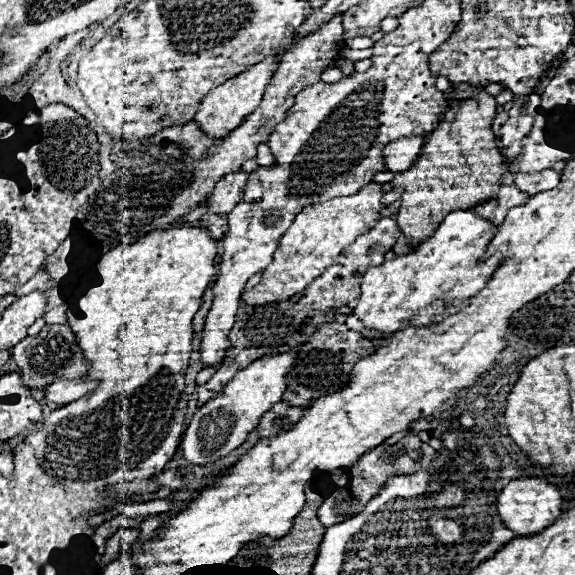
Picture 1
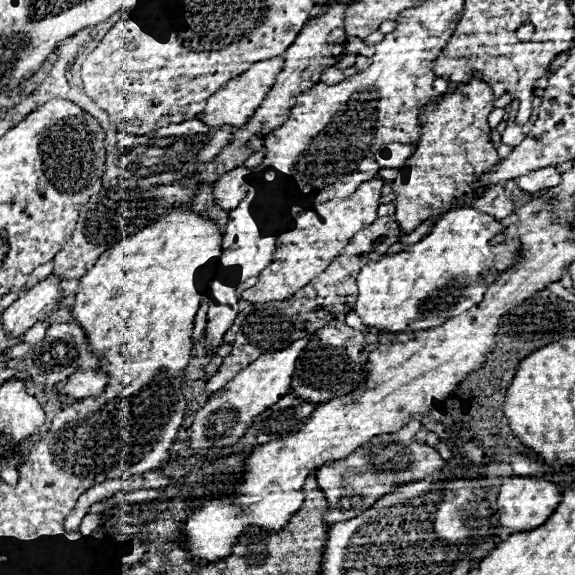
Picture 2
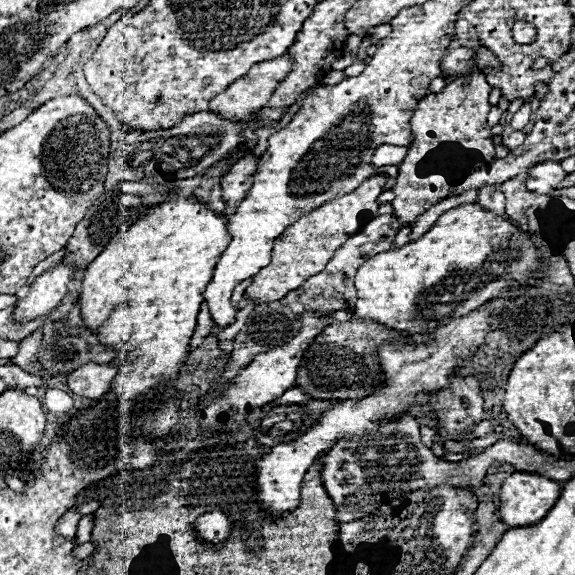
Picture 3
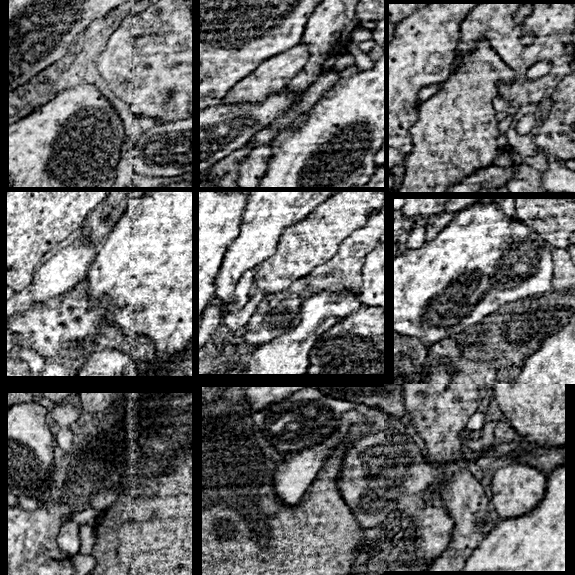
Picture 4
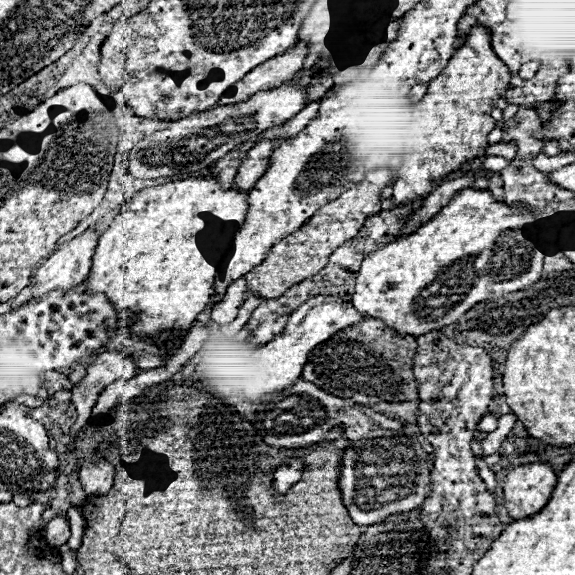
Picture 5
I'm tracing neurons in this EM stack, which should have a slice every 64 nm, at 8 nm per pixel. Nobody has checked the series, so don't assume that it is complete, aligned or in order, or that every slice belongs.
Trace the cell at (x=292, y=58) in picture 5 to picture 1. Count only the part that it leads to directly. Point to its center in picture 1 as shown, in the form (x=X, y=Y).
(x=224, y=109)

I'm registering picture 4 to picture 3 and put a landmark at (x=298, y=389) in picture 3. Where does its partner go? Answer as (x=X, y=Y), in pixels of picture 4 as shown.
(x=308, y=393)

